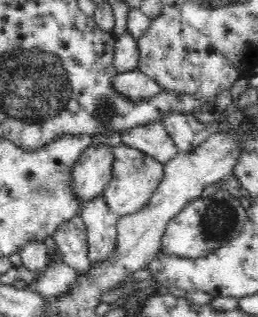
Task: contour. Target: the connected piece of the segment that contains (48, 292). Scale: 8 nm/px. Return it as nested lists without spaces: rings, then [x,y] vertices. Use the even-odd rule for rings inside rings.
[[[56,264],[50,267],[33,285],[28,286],[32,290],[42,293],[44,296],[61,297],[73,293],[78,286],[79,274],[76,269],[64,264]]]

